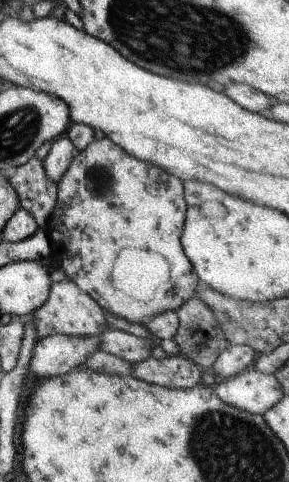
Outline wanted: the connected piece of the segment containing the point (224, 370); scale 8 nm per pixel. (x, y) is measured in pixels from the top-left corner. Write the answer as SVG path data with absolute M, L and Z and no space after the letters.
M228 346L210 366L218 379L228 379L252 366L256 354L249 347Z

